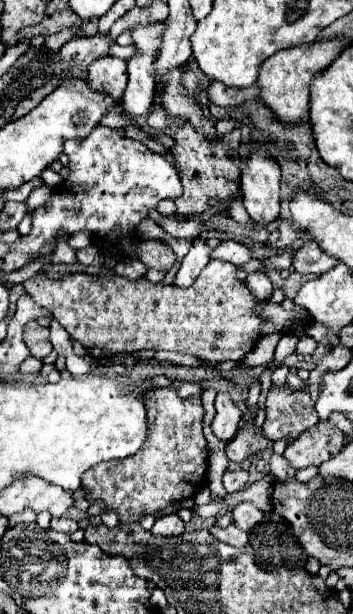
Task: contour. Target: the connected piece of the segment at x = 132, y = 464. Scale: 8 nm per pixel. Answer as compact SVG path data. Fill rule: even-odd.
M157 387L145 395L147 439L141 449L123 461L109 461L91 467L81 475L81 485L89 503L101 503L115 511L121 523L135 523L141 515L153 515L159 509L195 497L207 487L207 441L201 431L205 415L199 395L181 399L173 387Z

